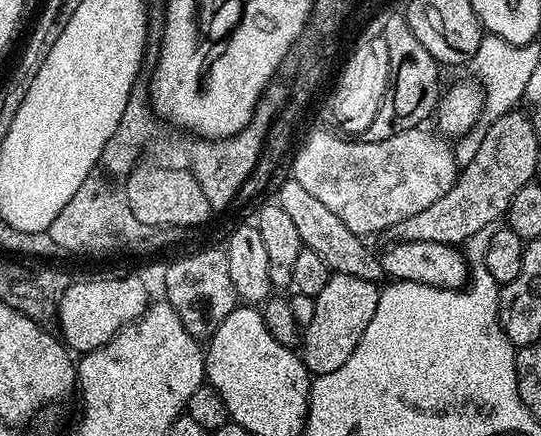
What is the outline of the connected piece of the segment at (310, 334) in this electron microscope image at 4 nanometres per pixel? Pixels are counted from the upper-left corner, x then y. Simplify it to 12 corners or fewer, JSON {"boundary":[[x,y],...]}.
{"boundary":[[330,274],[303,329],[310,376],[355,353],[380,296],[376,283]]}

